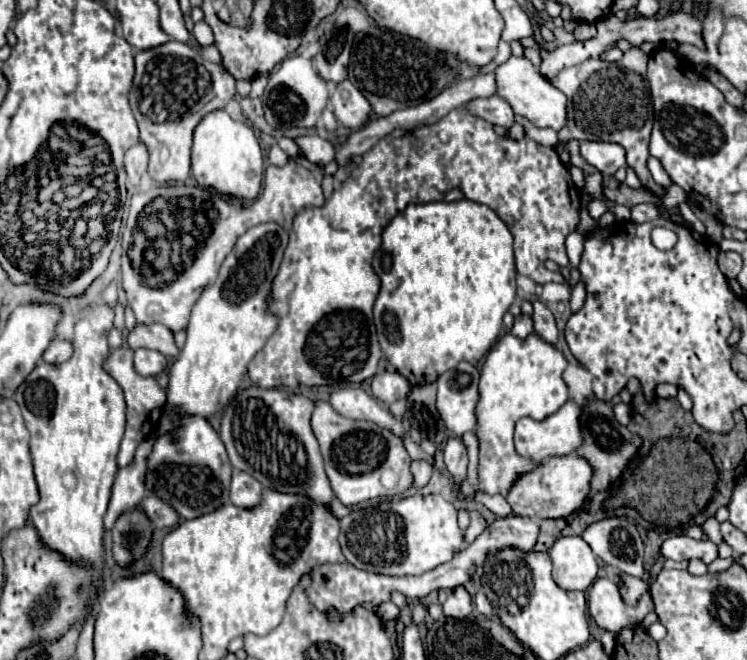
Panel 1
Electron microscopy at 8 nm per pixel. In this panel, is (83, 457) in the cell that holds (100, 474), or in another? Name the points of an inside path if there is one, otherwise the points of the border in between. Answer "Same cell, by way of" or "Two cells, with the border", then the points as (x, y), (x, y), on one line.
Same cell, by way of (90, 468)

